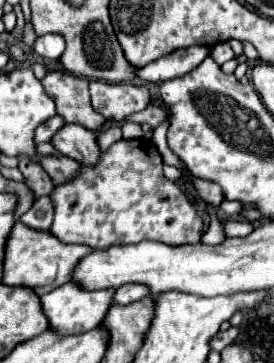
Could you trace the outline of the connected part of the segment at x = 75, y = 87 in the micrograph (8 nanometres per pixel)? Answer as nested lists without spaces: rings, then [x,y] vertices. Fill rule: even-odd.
[[[51,71],[43,81],[47,95],[55,99],[57,113],[65,123],[79,123],[91,131],[103,125],[103,115],[99,115],[89,101],[89,81],[83,77],[73,77],[67,71]]]

